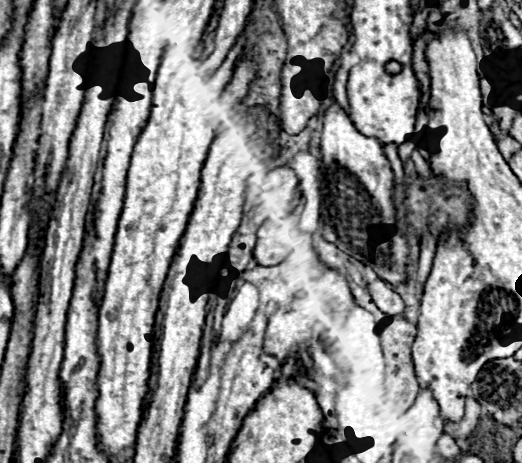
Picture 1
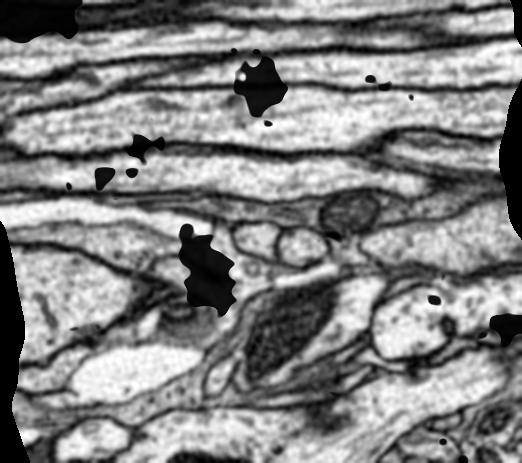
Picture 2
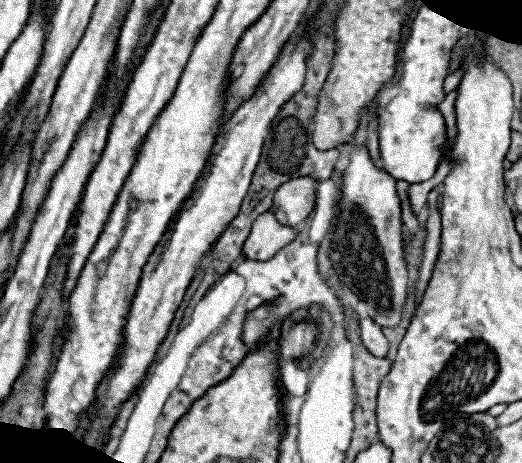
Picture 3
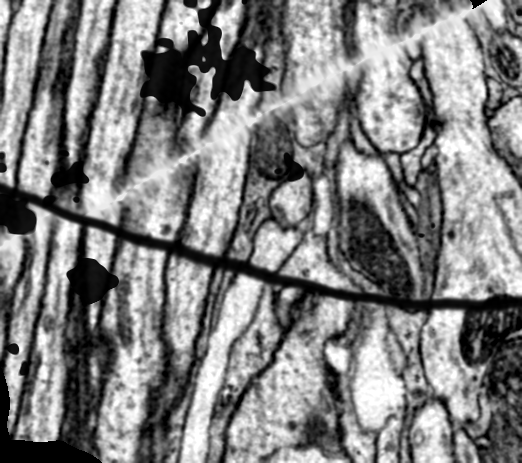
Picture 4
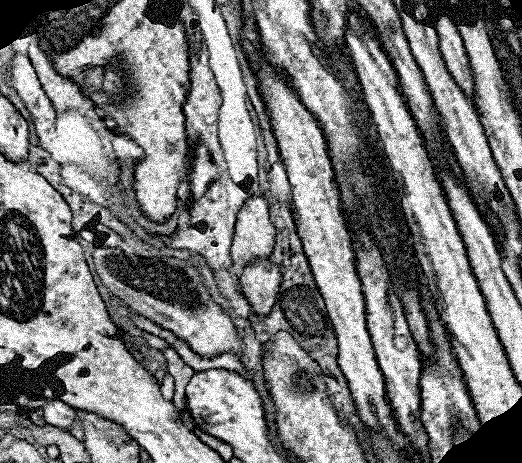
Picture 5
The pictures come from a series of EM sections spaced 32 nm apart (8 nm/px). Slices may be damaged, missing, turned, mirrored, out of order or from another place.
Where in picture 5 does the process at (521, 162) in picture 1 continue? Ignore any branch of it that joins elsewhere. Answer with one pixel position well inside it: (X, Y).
(61, 415)

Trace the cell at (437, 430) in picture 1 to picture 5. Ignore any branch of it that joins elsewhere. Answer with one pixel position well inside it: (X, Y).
(3, 127)

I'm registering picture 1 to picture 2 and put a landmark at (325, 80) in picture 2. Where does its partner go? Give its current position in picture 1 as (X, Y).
(132, 141)

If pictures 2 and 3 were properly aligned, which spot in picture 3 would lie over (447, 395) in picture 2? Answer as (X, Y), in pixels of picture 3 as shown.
(491, 140)

